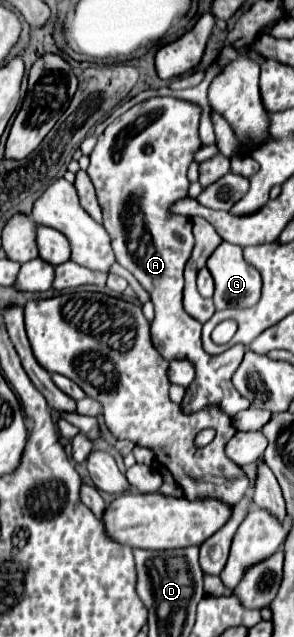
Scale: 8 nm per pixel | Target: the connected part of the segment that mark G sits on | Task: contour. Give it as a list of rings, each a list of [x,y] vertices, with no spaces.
[[[222,242],[212,256],[208,258],[208,270],[216,282],[214,290],[214,306],[216,310],[226,310],[226,308],[252,308],[260,300],[260,290],[262,290],[262,278],[260,272],[256,272],[254,266],[250,266],[244,256],[242,248],[230,242]]]

